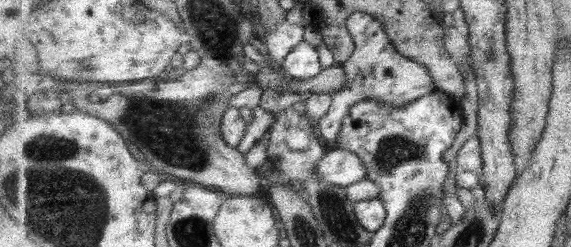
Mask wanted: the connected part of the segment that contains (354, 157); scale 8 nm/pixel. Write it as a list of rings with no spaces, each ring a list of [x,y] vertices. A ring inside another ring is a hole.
[[[342,149],[328,152],[317,171],[324,181],[344,188],[368,178],[366,163],[356,153]]]

